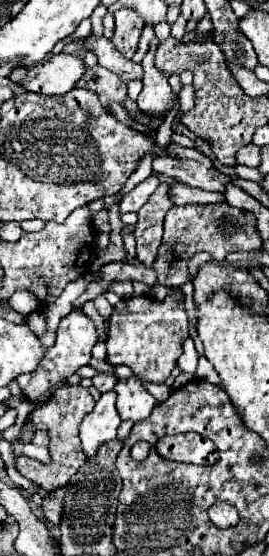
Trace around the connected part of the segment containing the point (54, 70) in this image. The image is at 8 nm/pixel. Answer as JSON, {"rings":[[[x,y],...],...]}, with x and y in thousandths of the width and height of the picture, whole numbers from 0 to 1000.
{"rings":[[[227,94],[138,119],[115,119],[100,137],[71,151],[86,151],[86,158],[100,158],[108,165],[167,173],[242,169],[279,155],[279,147],[309,137],[309,129],[316,112],[301,101]]]}

